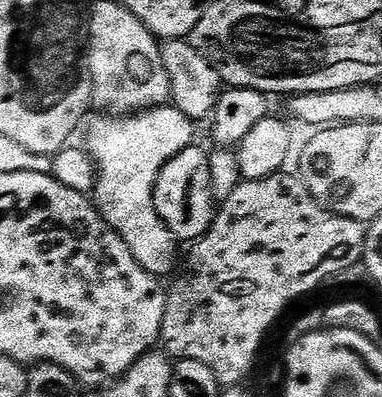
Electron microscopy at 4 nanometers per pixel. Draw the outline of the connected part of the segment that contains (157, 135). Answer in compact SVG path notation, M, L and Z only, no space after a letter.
M174 105L103 118L107 119L90 120L85 142L85 149L97 168L93 202L103 220L129 245L129 253L137 257L137 265L141 265L143 271L156 277L170 276L176 270L175 258L180 244L157 213L155 182L169 160L196 142L196 124Z

